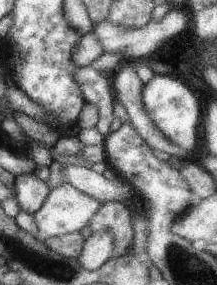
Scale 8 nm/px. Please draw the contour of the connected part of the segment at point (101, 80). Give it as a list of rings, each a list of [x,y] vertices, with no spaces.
[[[81,66],[73,71],[73,81],[81,90],[83,103],[96,107],[98,118],[95,129],[104,138],[109,133],[109,124],[114,118],[111,106],[115,103],[107,79],[100,71],[90,66]]]

